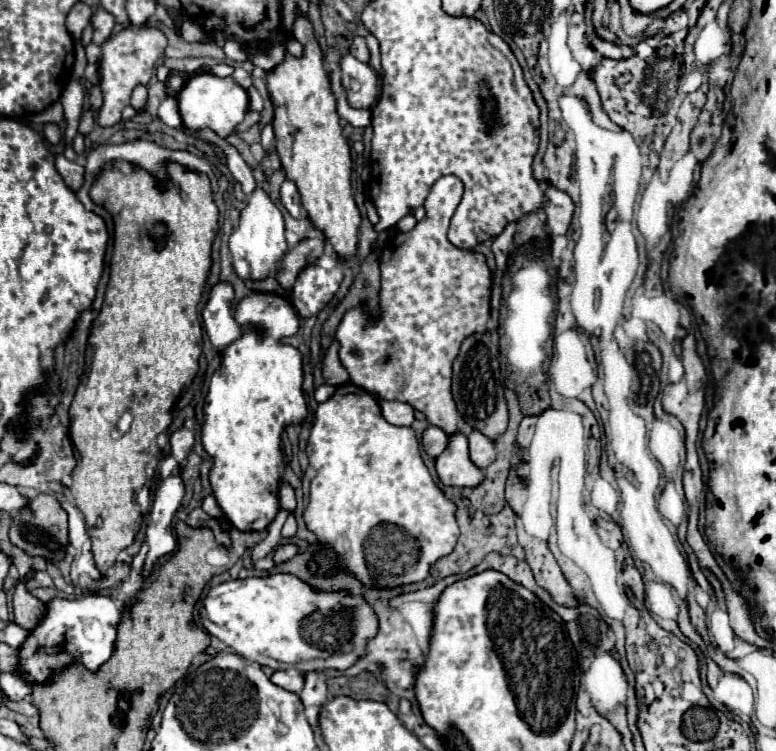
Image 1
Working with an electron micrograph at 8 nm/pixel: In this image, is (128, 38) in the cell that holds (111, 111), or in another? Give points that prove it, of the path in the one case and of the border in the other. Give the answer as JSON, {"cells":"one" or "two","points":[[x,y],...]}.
{"cells":"one","points":[[112,95],[107,82],[111,46]]}

